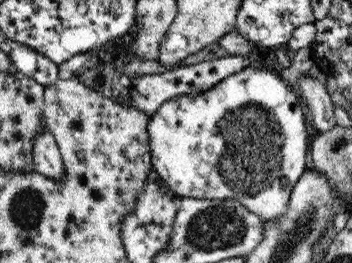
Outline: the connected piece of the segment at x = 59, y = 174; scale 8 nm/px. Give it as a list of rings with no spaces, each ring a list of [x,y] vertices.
[[[45,129],[33,143],[36,172],[53,181],[65,181],[66,168],[55,136]]]

